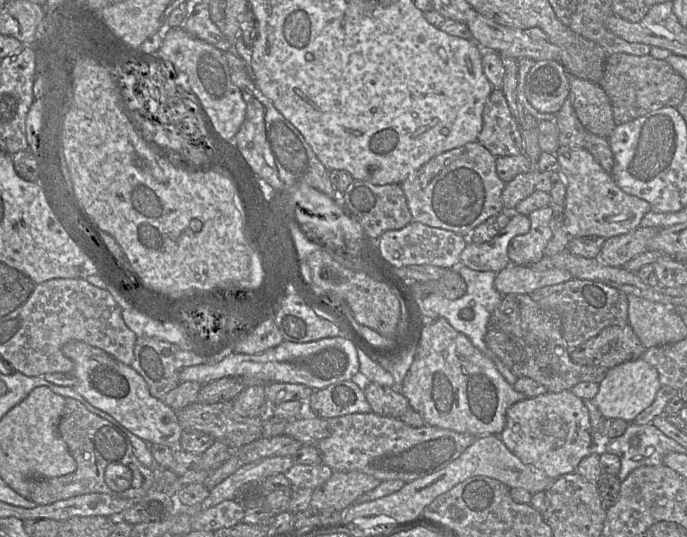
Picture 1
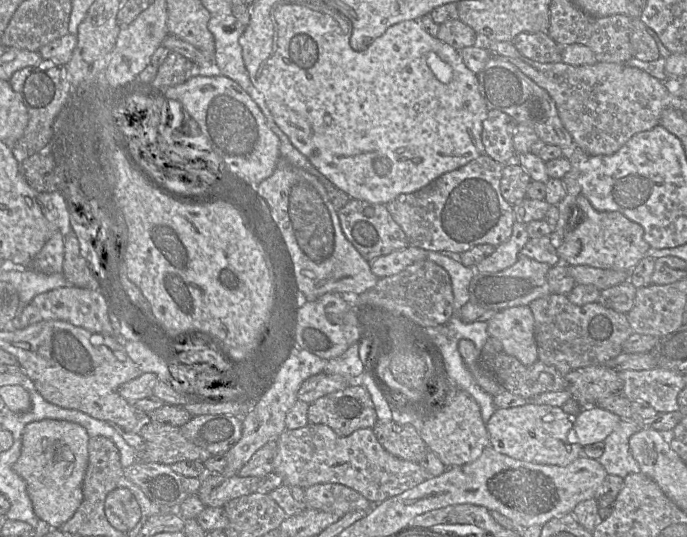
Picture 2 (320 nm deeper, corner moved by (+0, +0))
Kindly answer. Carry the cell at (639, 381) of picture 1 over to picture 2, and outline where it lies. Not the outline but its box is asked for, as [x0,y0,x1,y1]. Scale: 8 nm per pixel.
[573,405,620,448]

